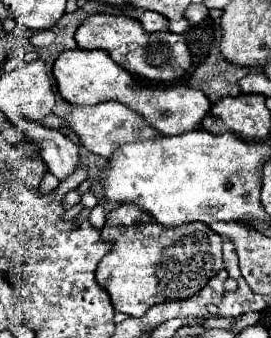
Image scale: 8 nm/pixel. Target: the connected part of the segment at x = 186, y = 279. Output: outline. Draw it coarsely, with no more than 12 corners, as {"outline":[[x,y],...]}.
{"outline":[[107,213],[97,281],[143,317],[195,295],[221,267],[207,225]]}

